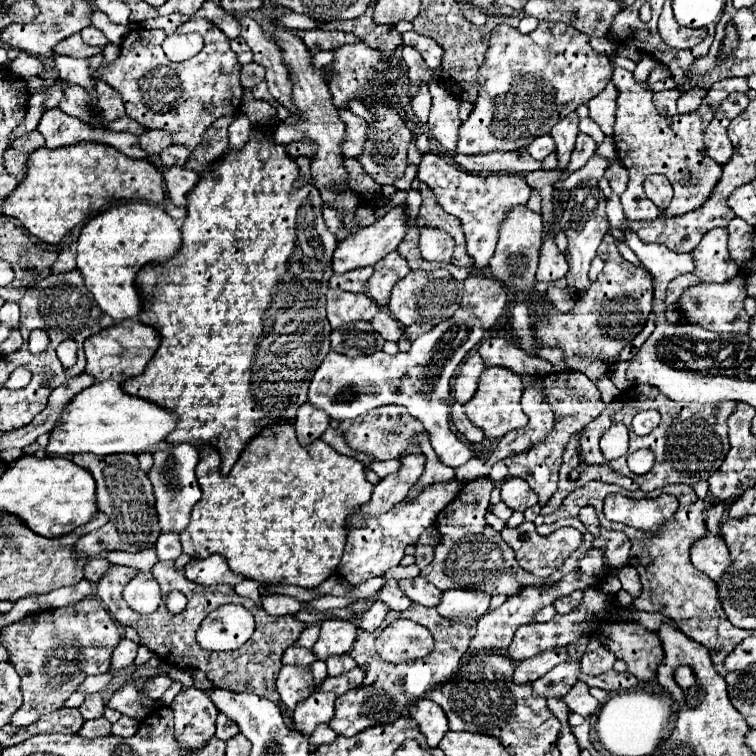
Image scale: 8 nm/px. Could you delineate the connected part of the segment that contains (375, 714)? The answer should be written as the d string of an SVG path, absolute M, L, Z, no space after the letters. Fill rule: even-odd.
M414 604L412 610L408 610L404 614L390 610L378 630L358 634L350 656L356 660L356 664L360 668L364 668L366 678L358 688L336 698L336 714L330 722L330 728L340 736L356 736L358 732L362 732L366 728L392 724L398 718L408 716L408 708L418 698L428 696L432 690L436 690L436 688L448 684L448 680L452 680L474 632L476 632L476 620L444 620L436 612L435 607L429 608ZM396 618L410 618L412 622L418 622L432 632L432 636L434 636L432 656L428 656L426 660L414 660L408 664L388 664L378 656L378 652L374 648L374 640L380 634L381 629L390 625Z

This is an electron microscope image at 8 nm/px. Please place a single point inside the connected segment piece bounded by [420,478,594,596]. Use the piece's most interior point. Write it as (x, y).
(471, 555)

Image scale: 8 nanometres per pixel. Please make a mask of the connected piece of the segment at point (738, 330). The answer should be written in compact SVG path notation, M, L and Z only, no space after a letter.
M738 276L736 280L724 282L724 284L696 284L690 286L682 292L676 310L682 314L688 324L702 326L712 332L734 332L734 334L746 334L748 332L748 322L750 316L744 310L744 300L746 300L746 286L744 278Z

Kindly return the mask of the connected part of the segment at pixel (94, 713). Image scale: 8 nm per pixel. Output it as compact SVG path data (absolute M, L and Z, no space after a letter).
M88 694L84 704L78 708L78 712L82 714L84 720L92 720L92 718L100 718L102 716L102 708L104 708L102 694Z

